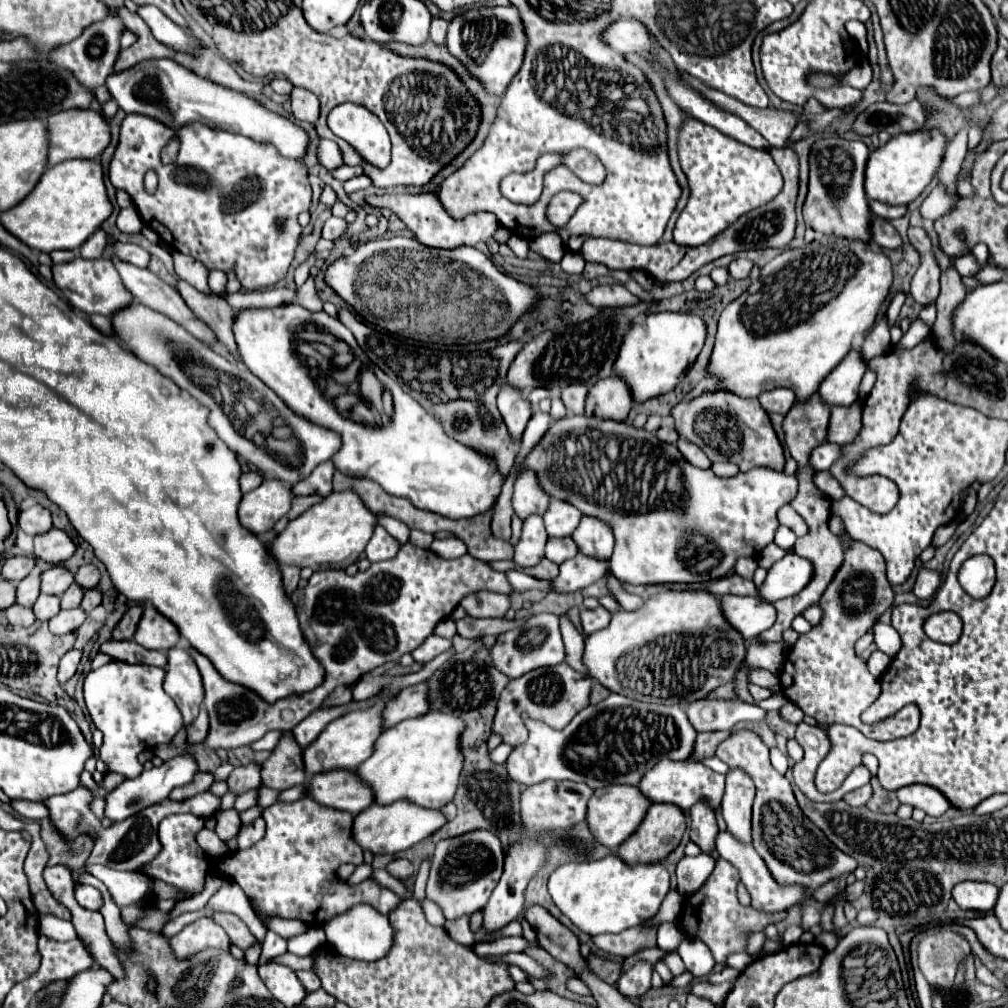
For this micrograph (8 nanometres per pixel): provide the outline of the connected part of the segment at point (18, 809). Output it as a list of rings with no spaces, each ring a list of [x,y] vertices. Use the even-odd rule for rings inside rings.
[[[13,799],[11,807],[13,807],[15,813],[19,813],[21,817],[27,817],[27,819],[45,819],[45,817],[49,817],[49,811],[45,809],[43,803],[31,803],[31,801],[25,801],[25,799]]]

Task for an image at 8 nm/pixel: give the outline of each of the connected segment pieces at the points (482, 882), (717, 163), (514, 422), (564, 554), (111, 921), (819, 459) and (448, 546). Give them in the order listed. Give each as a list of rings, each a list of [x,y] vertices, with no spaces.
[[[473,829],[457,837],[441,839],[431,861],[427,899],[435,901],[447,919],[455,919],[463,913],[475,913],[487,905],[489,895],[501,877],[501,869],[503,845],[489,829]]]
[[[687,117],[678,134],[678,157],[689,181],[689,201],[674,227],[673,239],[695,247],[711,241],[733,225],[741,215],[769,203],[783,187],[783,177],[767,149],[755,149],[739,143],[715,127]]]
[[[503,385],[501,393],[497,397],[497,405],[499,405],[501,417],[509,429],[509,435],[513,439],[521,439],[525,425],[531,419],[531,405],[527,403],[527,399],[523,399],[523,395],[517,389]]]
[[[559,537],[559,539],[549,539],[549,541],[547,541],[545,557],[547,557],[549,561],[563,563],[565,559],[573,557],[575,553],[579,553],[579,547],[577,547],[577,543],[573,541],[573,537]]]
[[[81,875],[81,883],[89,883],[101,892],[103,897],[103,906],[100,913],[103,915],[106,933],[112,943],[115,943],[120,949],[128,951],[131,949],[131,939],[128,935],[128,928],[122,922],[120,909],[115,905],[108,889],[93,875]]]
[[[825,443],[819,449],[815,449],[811,461],[813,461],[816,471],[829,470],[833,463],[841,457],[839,449],[841,449],[841,445],[837,445],[837,443]]]
[[[456,537],[433,540],[433,552],[445,559],[453,559],[464,555],[462,541]]]

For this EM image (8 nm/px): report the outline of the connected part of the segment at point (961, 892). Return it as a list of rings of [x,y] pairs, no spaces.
[[[963,881],[963,883],[955,885],[955,889],[953,889],[955,903],[965,911],[987,913],[995,907],[997,897],[999,897],[999,889],[991,883]]]

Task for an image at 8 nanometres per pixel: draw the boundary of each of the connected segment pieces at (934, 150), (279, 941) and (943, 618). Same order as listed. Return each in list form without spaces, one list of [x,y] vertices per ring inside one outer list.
[[[919,129],[913,133],[901,133],[891,137],[885,145],[877,147],[869,155],[865,169],[867,197],[889,205],[907,205],[915,201],[941,167],[947,143],[949,139],[939,129]]]
[[[267,931],[265,941],[263,941],[263,951],[261,951],[259,963],[267,963],[269,959],[273,959],[277,955],[283,955],[285,951],[287,951],[287,939],[283,939],[281,935],[277,935],[273,931]]]
[[[944,611],[932,615],[924,625],[926,635],[933,641],[941,641],[945,644],[953,644],[962,633],[962,621],[954,612]]]

